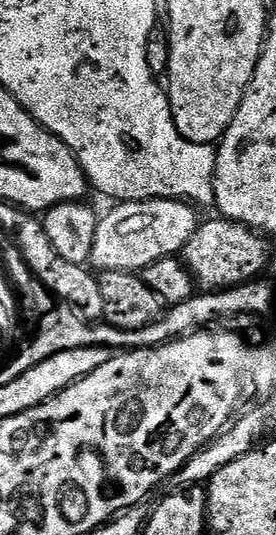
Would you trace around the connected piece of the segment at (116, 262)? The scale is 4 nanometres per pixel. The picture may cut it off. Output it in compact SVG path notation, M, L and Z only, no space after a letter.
M131 200L113 208L100 217L96 226L90 265L99 272L141 272L163 257L178 255L184 251L199 223L198 211L186 201Z

